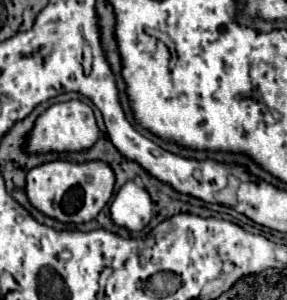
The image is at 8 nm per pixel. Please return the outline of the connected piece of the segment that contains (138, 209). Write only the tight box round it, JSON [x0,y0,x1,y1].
[110,182,152,232]

